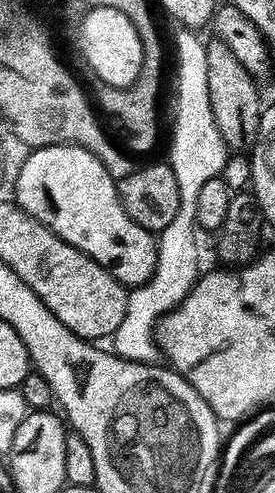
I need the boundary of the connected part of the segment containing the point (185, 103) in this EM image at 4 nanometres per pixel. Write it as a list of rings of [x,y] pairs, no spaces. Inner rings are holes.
[[[179,29],[177,31],[177,35],[174,38],[174,44],[176,46],[176,54],[178,56],[176,60],[176,106],[174,108],[174,132],[172,134],[172,142],[170,144],[170,157],[168,157],[168,163],[170,164],[171,168],[174,170],[174,176],[178,181],[179,186],[179,208],[178,213],[174,216],[174,219],[168,227],[160,232],[157,235],[157,249],[156,249],[156,266],[155,266],[155,274],[148,280],[146,283],[141,284],[139,287],[131,289],[129,291],[128,302],[127,302],[127,312],[124,314],[124,318],[122,318],[122,322],[120,326],[118,326],[117,330],[115,331],[112,337],[112,350],[117,356],[124,358],[130,361],[136,362],[146,362],[146,363],[153,363],[158,356],[158,348],[155,343],[155,327],[159,323],[161,316],[164,316],[166,313],[172,311],[177,307],[177,305],[181,304],[185,298],[188,296],[189,291],[193,288],[196,284],[196,281],[200,278],[202,274],[202,267],[200,268],[200,250],[198,248],[198,225],[196,223],[196,216],[197,216],[197,202],[198,202],[198,193],[201,190],[202,186],[206,184],[212,177],[216,177],[221,175],[222,169],[228,157],[228,149],[226,148],[225,144],[222,142],[221,135],[218,134],[218,128],[214,124],[211,108],[210,108],[210,98],[208,98],[208,86],[206,84],[206,52],[205,52],[205,43],[200,39],[199,41],[195,36],[197,36],[191,29]]]

